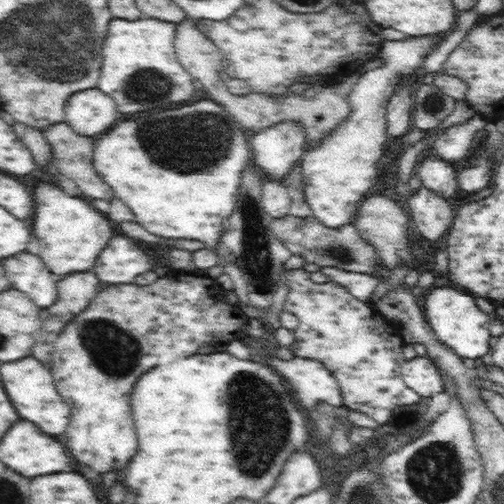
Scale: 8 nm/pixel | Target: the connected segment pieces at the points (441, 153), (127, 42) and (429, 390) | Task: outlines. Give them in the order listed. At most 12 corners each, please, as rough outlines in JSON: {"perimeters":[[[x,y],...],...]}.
{"perimeters":[[[476,113],[444,128],[432,147],[438,157],[457,165],[485,128]],[[112,18],[97,87],[124,117],[176,106],[194,79],[175,23]],[[428,356],[402,361],[406,385],[421,397],[443,392]]]}

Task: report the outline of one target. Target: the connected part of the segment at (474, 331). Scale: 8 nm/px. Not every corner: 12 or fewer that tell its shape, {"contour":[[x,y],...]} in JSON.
{"contour":[[425,290],[426,320],[458,357],[490,352],[490,322],[474,295]]}

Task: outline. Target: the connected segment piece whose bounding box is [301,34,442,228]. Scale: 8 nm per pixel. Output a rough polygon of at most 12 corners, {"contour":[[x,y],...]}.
{"contour":[[439,34],[383,40],[350,116],[302,154],[304,197],[328,228],[352,223],[381,180],[386,112]]}

